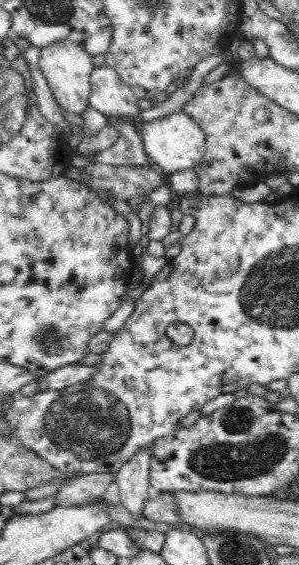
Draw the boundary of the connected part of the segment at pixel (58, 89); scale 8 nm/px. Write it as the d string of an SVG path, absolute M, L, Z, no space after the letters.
M70 37L57 39L41 48L40 68L43 70L54 98L62 110L79 114L89 105L90 77L91 72L96 68L92 57L92 53L87 51L82 43Z

